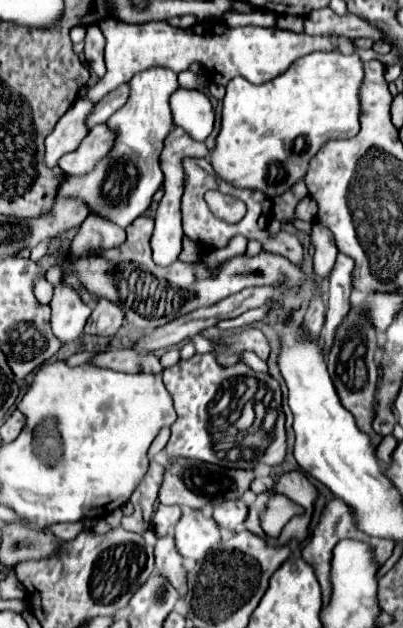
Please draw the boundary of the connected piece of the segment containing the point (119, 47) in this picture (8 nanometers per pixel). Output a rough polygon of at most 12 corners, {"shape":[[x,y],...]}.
{"shape":[[167,22],[99,26],[107,74],[99,102],[137,72],[183,72],[201,62],[209,82],[261,84],[325,36]]}

